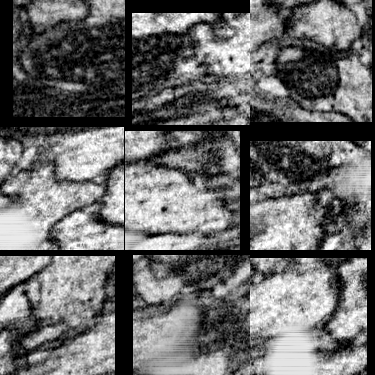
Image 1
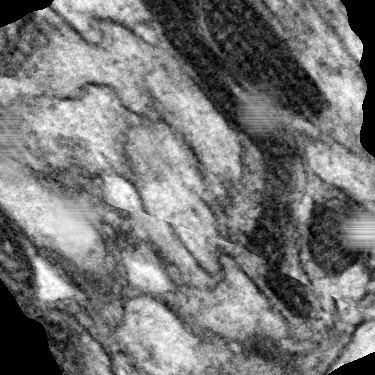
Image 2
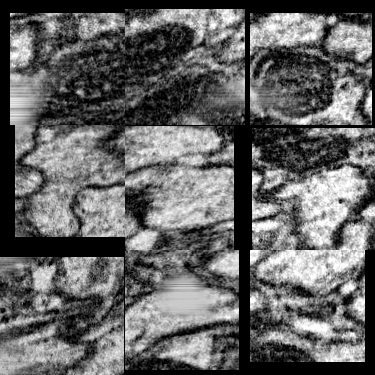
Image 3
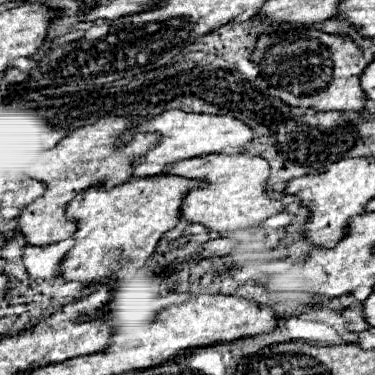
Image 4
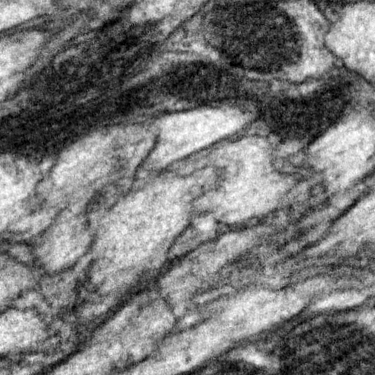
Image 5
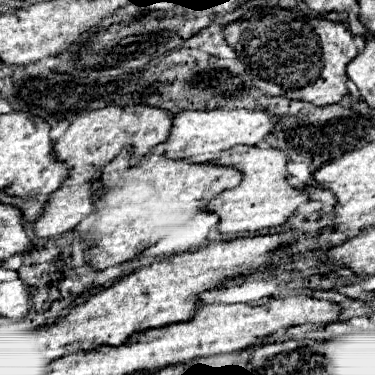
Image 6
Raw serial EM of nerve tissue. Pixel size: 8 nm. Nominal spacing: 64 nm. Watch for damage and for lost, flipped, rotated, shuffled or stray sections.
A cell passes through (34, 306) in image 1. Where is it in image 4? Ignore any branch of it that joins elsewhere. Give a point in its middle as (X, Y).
(118, 228)

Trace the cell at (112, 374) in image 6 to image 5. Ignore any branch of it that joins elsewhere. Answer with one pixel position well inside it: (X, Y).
(235, 318)

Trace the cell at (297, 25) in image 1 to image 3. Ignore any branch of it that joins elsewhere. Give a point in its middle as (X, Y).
(348, 40)

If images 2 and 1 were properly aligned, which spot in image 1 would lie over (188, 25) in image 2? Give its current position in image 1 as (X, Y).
(63, 98)

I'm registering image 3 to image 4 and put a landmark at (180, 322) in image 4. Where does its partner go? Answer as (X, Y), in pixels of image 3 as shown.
(160, 316)

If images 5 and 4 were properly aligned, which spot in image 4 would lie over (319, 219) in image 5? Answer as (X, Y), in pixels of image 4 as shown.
(309, 246)

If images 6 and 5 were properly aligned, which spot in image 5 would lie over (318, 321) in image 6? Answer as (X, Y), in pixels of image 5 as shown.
(343, 290)

